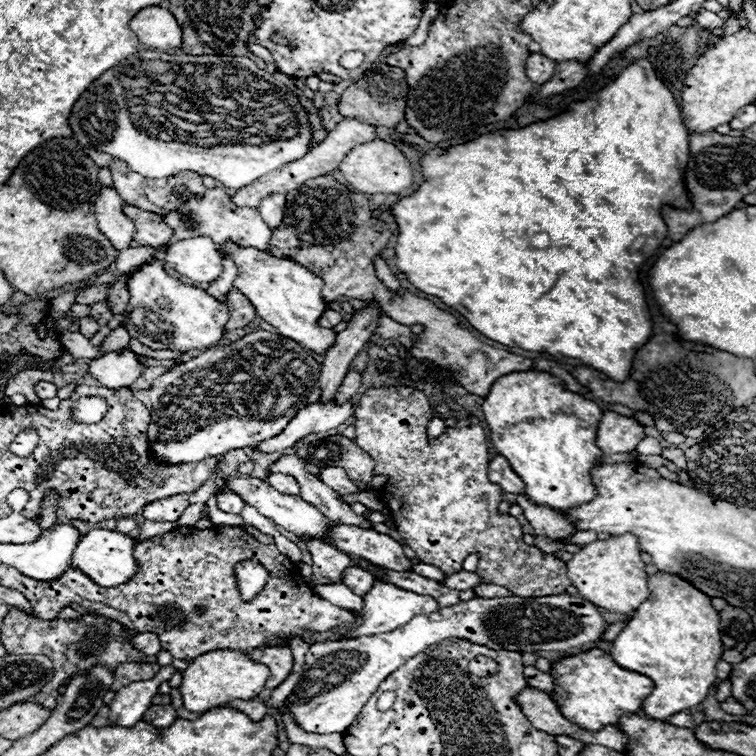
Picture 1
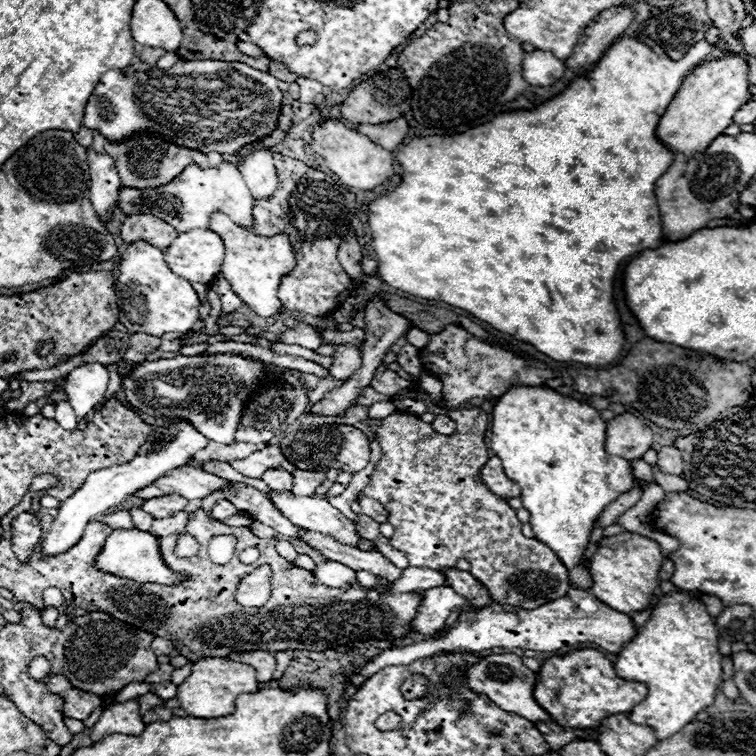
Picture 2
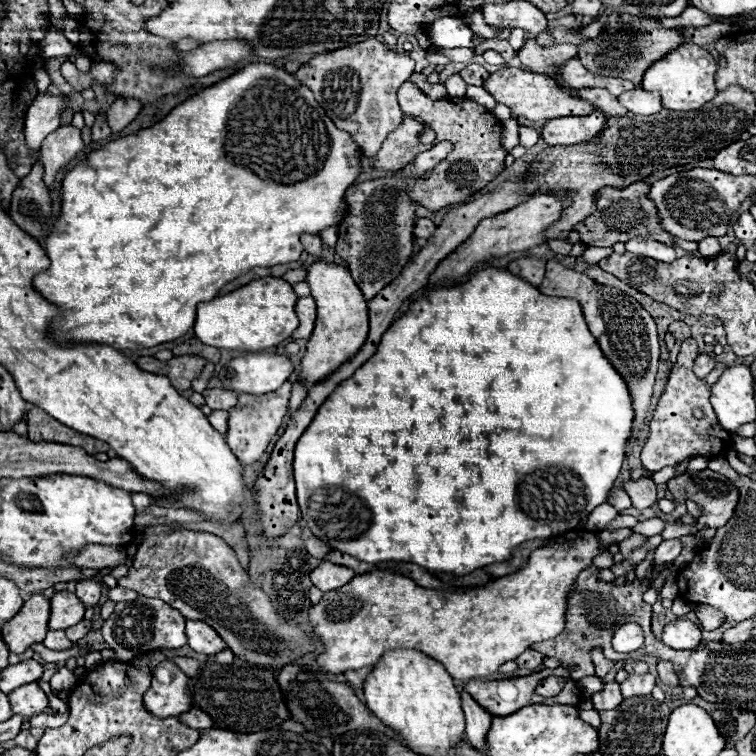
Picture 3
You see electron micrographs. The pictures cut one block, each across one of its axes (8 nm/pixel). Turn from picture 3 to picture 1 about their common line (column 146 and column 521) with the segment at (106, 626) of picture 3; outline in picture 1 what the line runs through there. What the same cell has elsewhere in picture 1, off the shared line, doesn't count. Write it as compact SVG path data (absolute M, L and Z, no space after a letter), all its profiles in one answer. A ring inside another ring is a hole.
M558 594L542 598L472 598L468 602L440 608L440 612L414 616L408 626L398 628L396 632L310 646L306 652L304 672L294 688L294 694L290 696L290 712L300 728L308 734L344 732L386 676L390 676L412 656L426 652L428 646L442 640L462 638L486 648L514 652L558 652L582 646L586 642L600 642L606 628L608 624L604 622L598 606L580 596Z

